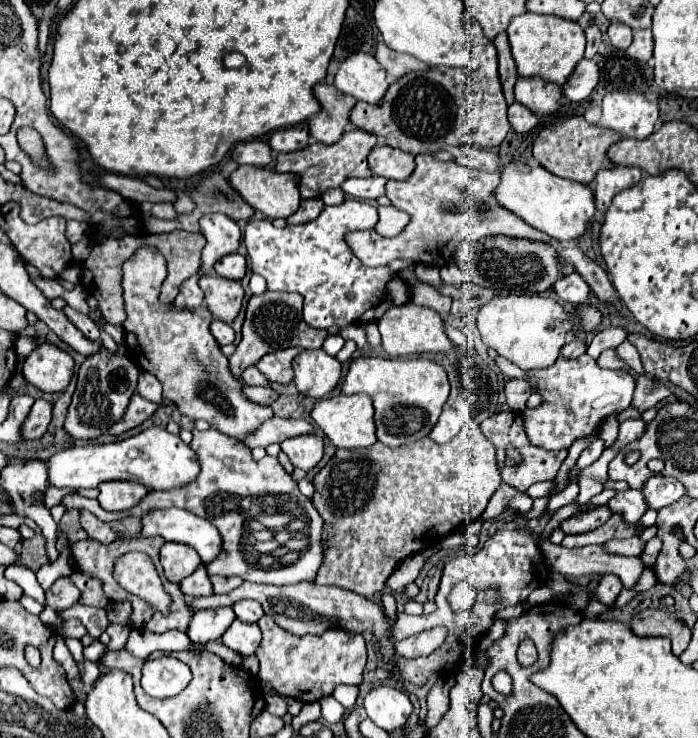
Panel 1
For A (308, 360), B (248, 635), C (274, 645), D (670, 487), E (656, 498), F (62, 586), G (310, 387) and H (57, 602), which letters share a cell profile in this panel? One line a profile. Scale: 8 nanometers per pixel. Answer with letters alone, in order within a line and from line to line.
A G
B
C
D E
F H

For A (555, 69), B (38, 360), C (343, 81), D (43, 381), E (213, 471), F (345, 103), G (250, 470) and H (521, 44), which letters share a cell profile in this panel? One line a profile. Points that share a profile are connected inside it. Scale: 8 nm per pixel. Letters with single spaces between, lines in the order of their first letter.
A H
B D
C
E G
F

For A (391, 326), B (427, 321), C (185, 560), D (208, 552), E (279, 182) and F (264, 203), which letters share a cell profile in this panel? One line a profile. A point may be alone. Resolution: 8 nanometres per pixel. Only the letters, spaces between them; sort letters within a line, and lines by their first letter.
A B
C
D
E F

